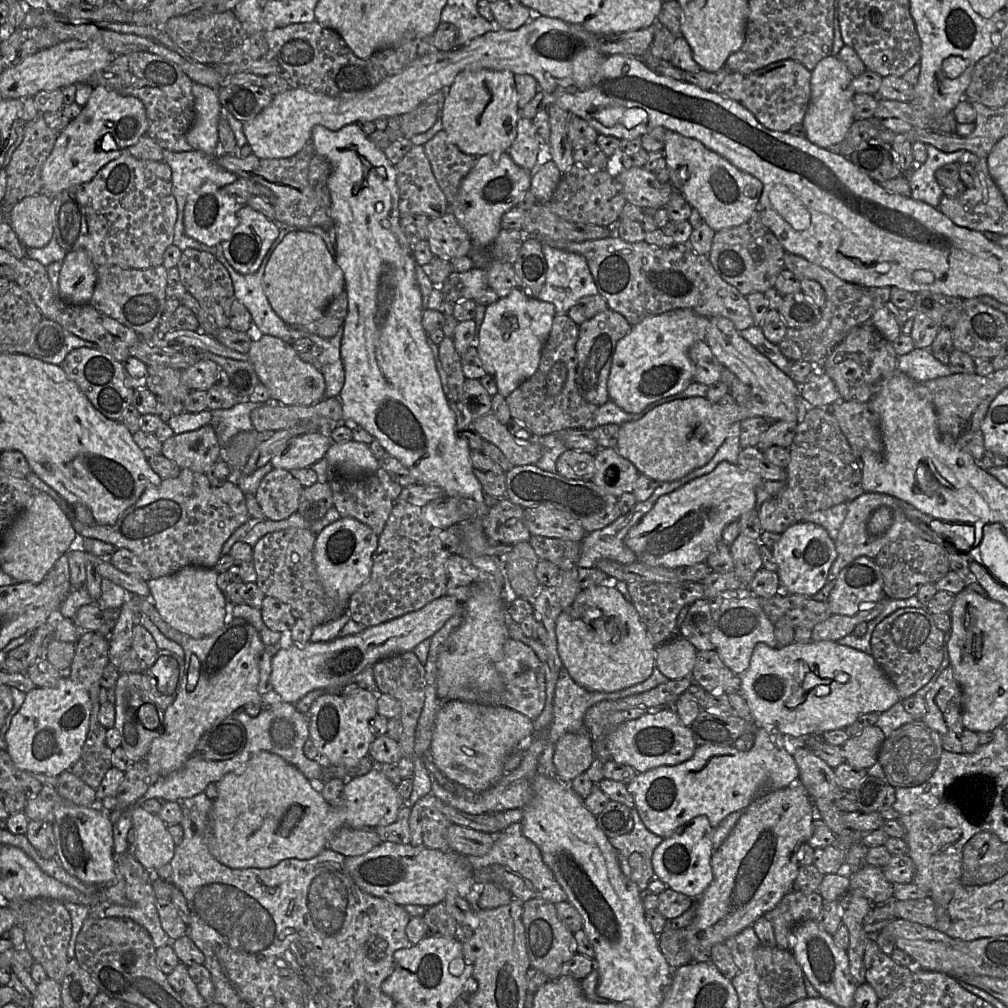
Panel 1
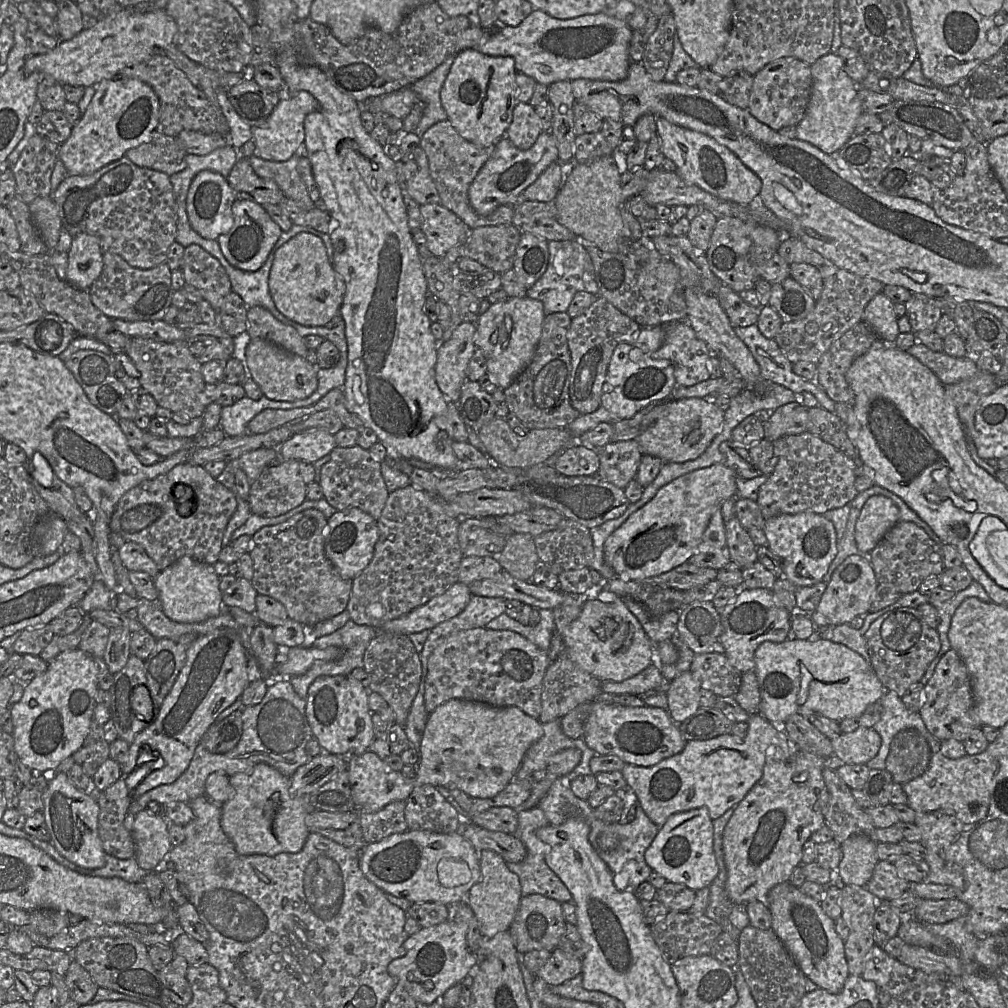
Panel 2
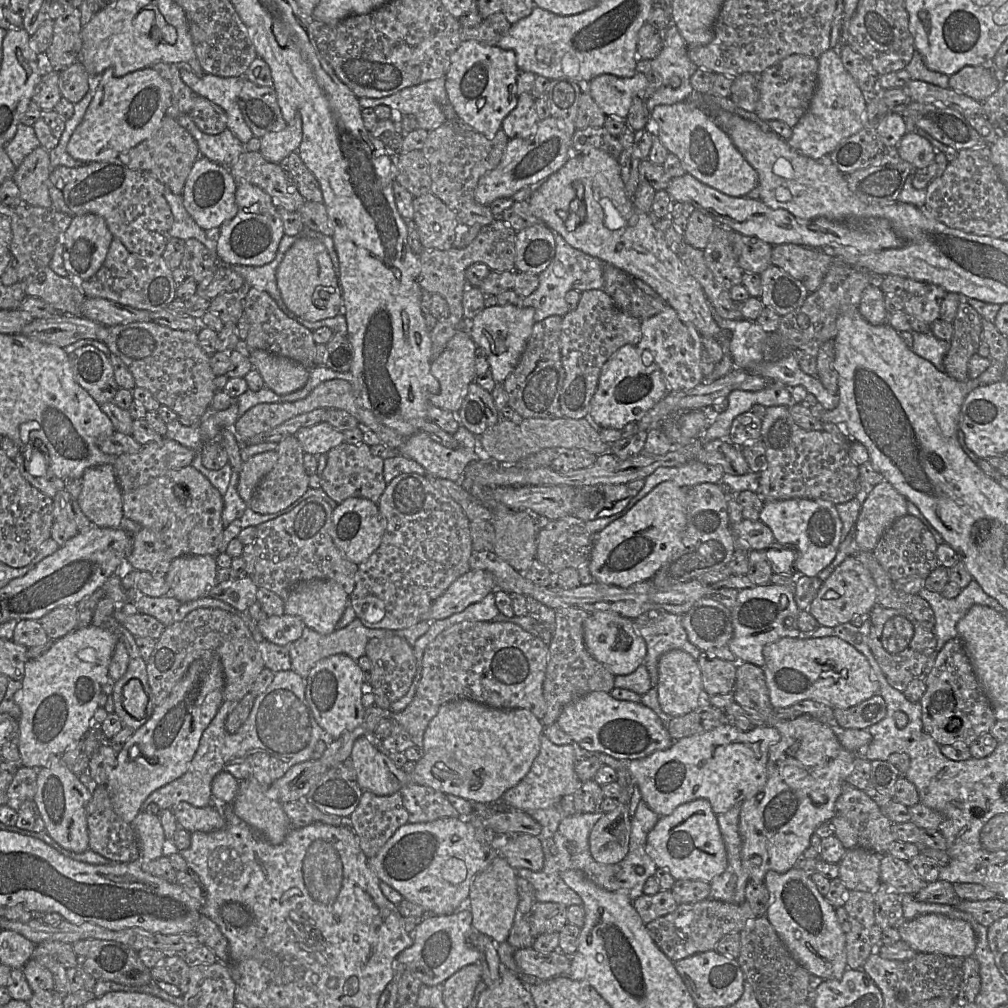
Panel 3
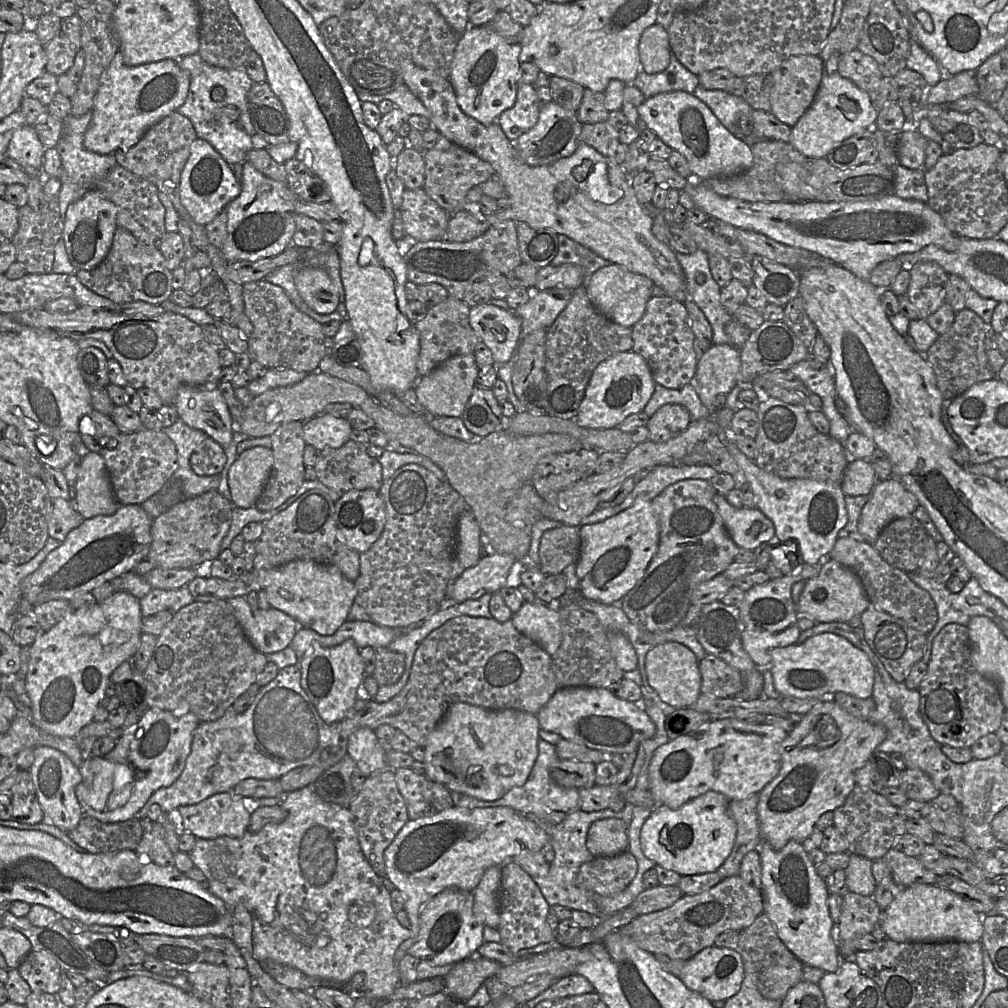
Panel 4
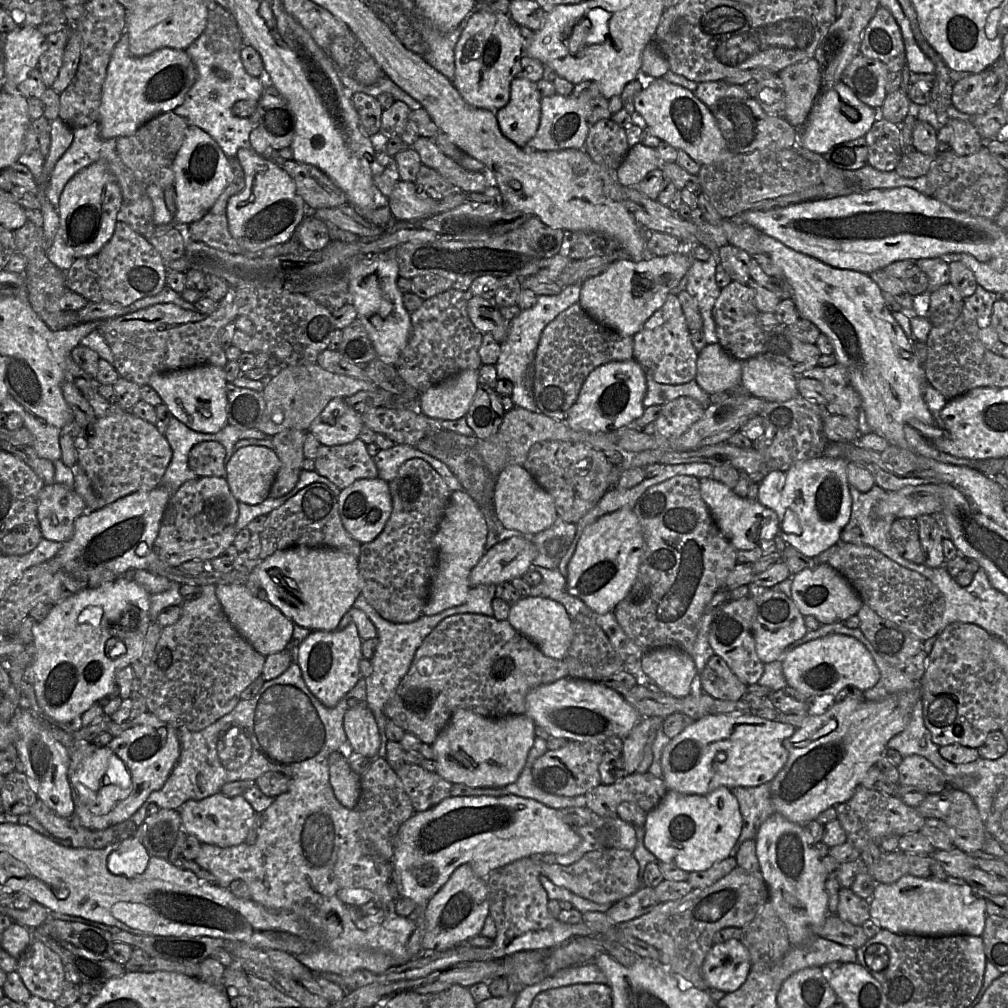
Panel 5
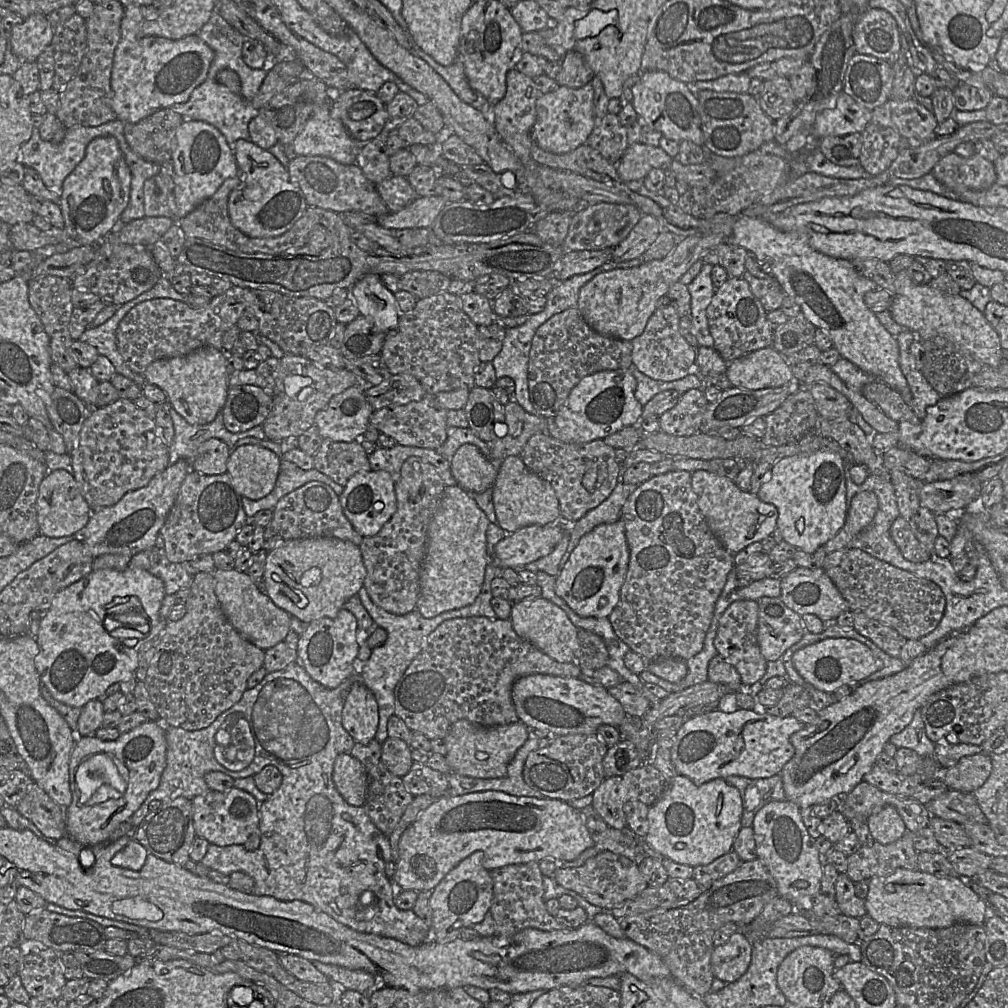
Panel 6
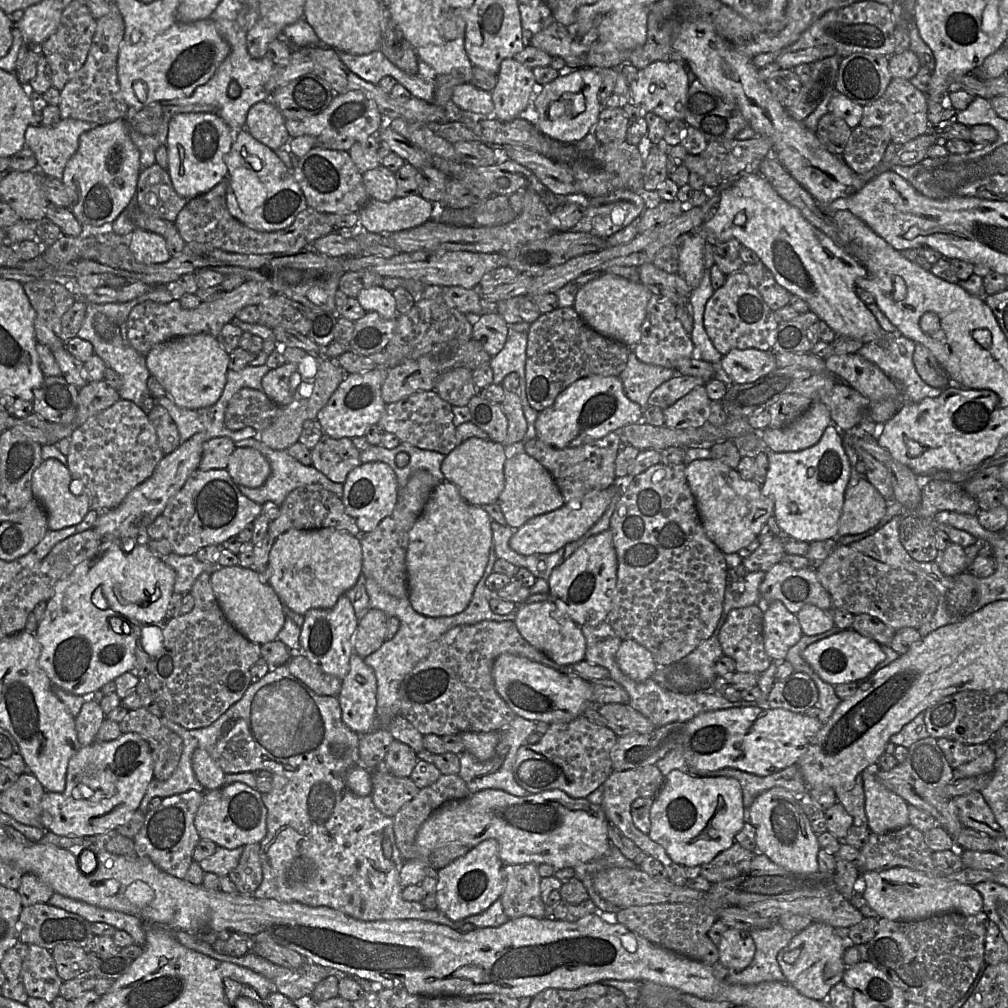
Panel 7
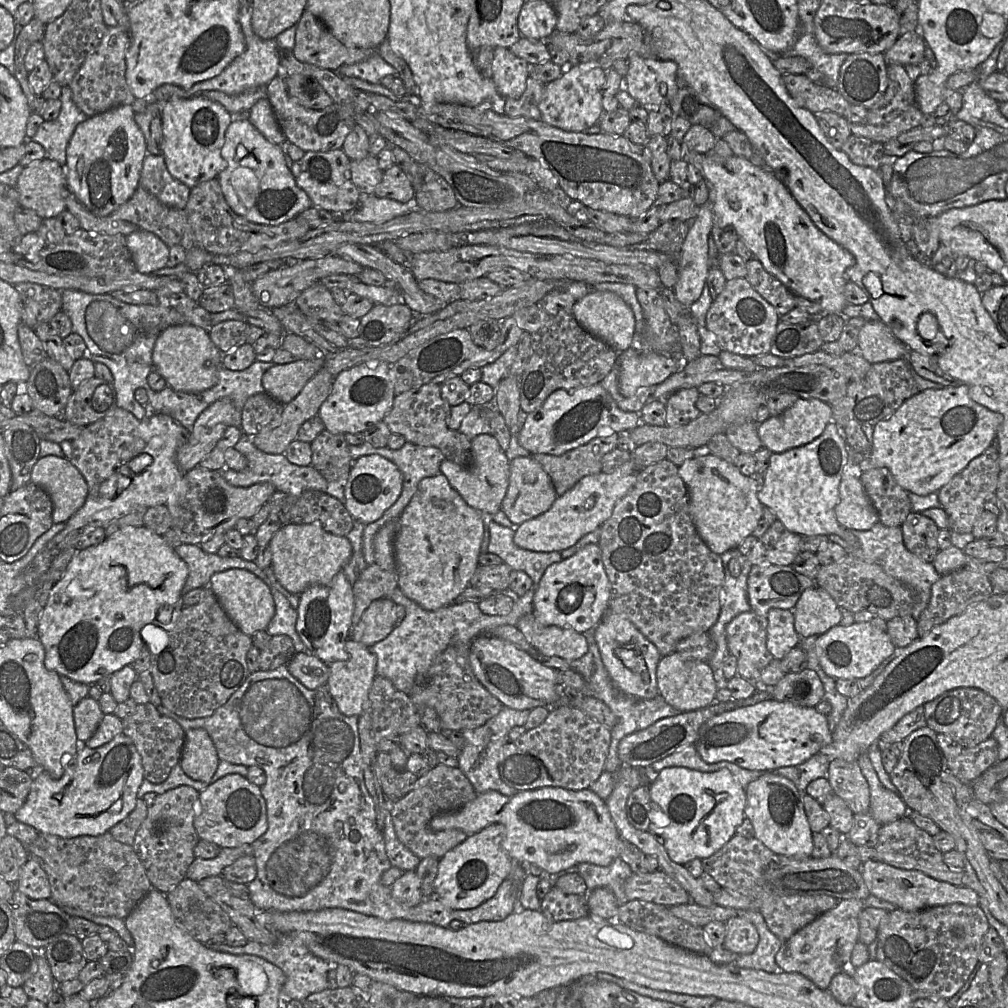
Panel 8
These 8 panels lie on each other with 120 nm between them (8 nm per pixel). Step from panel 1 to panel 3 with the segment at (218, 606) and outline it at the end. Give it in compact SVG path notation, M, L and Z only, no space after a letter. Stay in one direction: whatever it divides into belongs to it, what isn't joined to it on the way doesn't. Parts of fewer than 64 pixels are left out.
M185 555L174 559L165 574L170 595L180 602L207 597L217 584L217 569L214 556Z

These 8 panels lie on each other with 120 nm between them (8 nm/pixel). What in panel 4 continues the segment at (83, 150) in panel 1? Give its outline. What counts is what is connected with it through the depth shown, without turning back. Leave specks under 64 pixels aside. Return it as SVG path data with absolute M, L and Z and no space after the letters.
M120 50L110 63L94 98L92 120L83 145L90 152L114 154L137 144L145 132L161 119L177 111L185 102L190 86L189 75L174 59L138 66L127 66Z

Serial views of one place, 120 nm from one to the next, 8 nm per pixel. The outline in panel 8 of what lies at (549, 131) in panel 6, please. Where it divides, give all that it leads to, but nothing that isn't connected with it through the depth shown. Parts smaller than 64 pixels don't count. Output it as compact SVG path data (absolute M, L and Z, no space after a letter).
M590 61L572 66L562 65L562 75L545 85L538 105L541 120L551 126L568 132L583 132L597 124L604 113L602 90L606 81L606 70L597 62Z

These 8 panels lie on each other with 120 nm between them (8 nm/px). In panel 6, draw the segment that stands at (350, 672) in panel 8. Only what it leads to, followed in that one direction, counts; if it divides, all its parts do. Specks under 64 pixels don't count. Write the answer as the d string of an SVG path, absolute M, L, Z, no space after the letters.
M358 682L352 685L342 710L342 725L355 742L366 744L375 738L379 724L374 694Z

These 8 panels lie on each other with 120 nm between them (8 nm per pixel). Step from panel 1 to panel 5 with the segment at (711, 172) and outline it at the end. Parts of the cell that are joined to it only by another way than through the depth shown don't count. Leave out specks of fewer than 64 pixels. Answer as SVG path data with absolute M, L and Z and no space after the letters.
M657 78L635 96L634 106L653 135L683 150L699 165L724 161L735 155L728 149L710 109L689 89Z

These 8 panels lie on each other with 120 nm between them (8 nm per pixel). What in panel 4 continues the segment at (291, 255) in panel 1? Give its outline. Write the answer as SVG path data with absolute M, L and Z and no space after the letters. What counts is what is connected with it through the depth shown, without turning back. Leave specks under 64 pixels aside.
M302 266L295 275L294 283L299 296L315 312L330 314L337 309L339 295L324 269Z

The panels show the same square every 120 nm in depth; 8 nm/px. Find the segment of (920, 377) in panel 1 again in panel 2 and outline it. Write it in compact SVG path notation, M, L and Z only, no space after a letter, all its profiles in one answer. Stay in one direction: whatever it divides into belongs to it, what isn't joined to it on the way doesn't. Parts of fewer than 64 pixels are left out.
M916 342L907 352L932 370L943 385L959 383L979 373L976 360L980 354L977 353L955 358L945 352L934 352L921 342Z

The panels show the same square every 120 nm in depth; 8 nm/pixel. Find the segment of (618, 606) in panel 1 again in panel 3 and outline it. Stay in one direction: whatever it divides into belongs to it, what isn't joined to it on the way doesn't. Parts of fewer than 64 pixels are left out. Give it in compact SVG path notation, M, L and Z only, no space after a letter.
M612 611L590 612L583 623L583 636L588 652L615 676L631 674L644 663L646 643L630 618Z

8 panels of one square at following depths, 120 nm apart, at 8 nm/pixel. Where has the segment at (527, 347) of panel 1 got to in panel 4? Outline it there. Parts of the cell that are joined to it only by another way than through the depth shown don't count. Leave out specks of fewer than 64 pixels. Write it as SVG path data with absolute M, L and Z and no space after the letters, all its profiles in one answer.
M493 304L472 307L470 325L491 350L496 365L508 362L521 342L521 319Z

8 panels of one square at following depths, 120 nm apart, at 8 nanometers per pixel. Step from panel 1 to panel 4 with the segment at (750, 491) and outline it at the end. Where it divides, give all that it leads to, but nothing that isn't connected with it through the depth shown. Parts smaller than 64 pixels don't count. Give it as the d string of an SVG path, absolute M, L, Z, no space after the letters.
M637 498L633 504L604 521L580 525L581 550L576 564L579 592L603 604L618 604L642 578L659 545L659 520L652 500Z

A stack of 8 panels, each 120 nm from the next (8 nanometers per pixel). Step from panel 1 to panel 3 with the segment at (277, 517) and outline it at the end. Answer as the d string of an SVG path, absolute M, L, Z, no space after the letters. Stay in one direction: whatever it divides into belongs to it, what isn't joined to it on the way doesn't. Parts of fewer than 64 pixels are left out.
M294 435L284 438L278 443L276 452L278 459L275 466L261 479L248 502L248 507L258 514L273 514L283 510L302 497L309 489L309 476L303 464L305 452L297 438Z

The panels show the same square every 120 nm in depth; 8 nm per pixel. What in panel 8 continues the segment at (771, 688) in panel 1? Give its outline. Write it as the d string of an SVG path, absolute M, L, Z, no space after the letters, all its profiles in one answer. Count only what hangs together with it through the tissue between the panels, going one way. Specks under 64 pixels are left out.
M867 622L832 627L817 638L815 647L823 670L835 679L865 678L896 649L886 631Z

